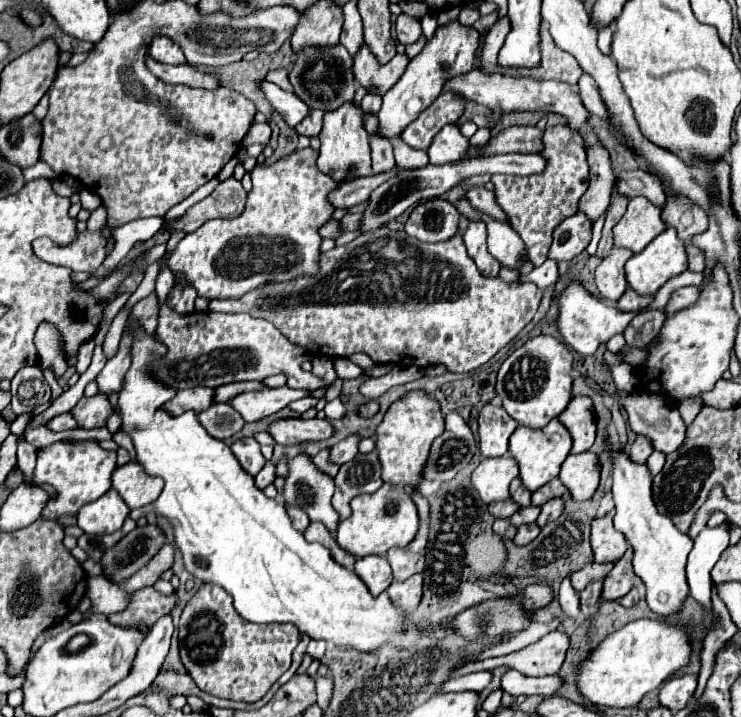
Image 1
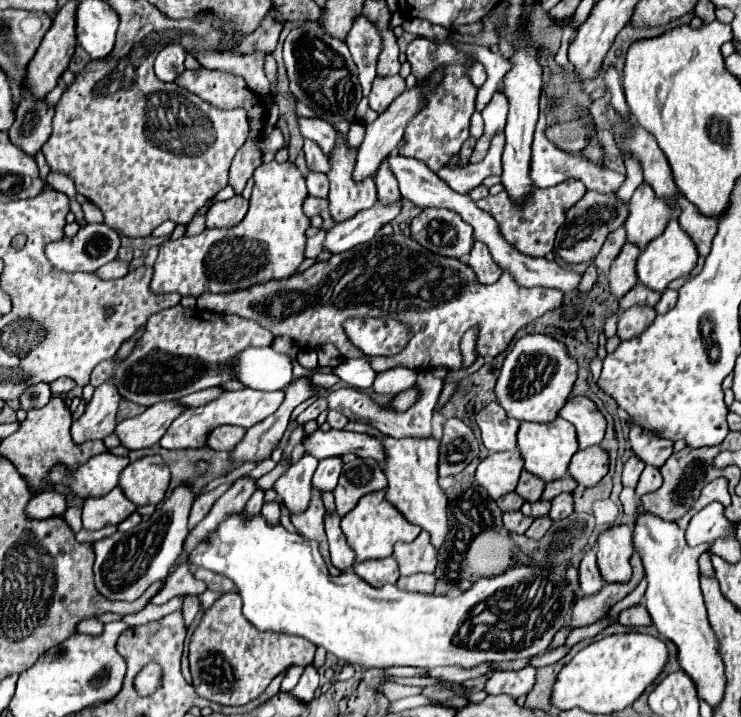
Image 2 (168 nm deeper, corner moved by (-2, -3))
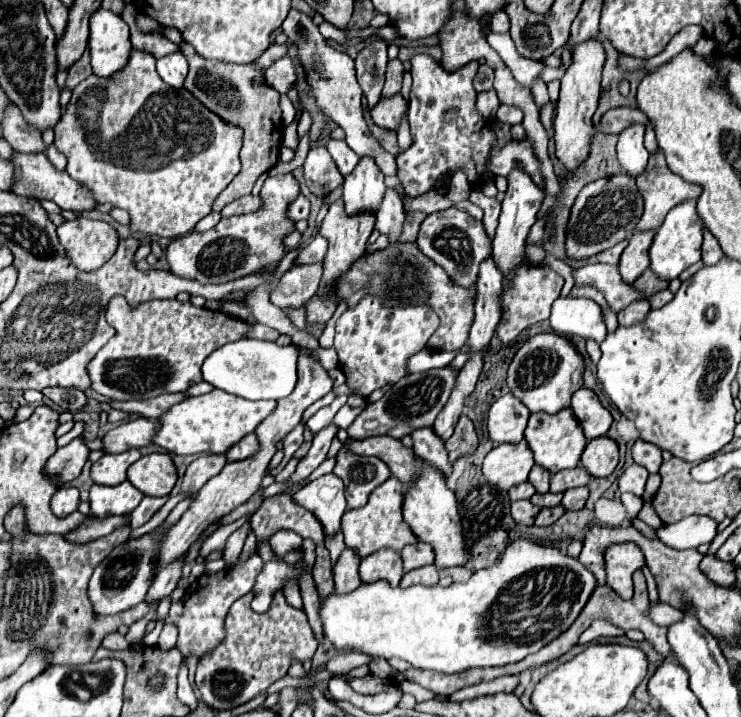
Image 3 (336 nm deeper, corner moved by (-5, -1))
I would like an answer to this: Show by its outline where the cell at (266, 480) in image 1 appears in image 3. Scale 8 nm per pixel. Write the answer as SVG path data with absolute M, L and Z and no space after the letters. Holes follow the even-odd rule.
M244 524L240 530L236 530L236 532L228 538L228 542L226 542L226 546L224 546L224 556L222 556L228 566L234 566L234 564L238 562L238 556L240 556L240 552L242 552L242 546L244 546L244 540L246 540L246 536L248 536L248 530L250 530L250 524Z

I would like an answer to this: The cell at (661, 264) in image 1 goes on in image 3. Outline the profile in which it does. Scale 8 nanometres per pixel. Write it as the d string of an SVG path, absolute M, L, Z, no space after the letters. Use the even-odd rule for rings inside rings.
M686 200L674 210L666 214L664 224L656 230L652 248L650 248L650 268L664 280L678 278L688 266L700 260L700 248L702 248L702 230L704 222L698 218L696 212L696 200Z

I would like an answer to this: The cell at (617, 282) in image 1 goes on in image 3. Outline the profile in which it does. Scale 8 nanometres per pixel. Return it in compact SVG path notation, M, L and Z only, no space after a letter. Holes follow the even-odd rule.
M636 230L634 236L628 240L628 246L620 258L620 274L624 282L632 284L650 266L648 250L652 246L652 238L654 238L652 230L646 230L646 232Z

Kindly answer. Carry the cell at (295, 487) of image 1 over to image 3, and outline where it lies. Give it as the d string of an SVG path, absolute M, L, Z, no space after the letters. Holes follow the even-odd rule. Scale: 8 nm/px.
M346 548L334 568L334 582L336 582L338 594L348 594L348 592L354 592L358 586L362 586L362 580L358 576L358 564L360 564L360 558L356 556L356 552Z

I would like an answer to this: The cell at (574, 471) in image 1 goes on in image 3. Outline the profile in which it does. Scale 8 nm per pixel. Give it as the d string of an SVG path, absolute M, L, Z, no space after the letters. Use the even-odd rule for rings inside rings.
M600 436L586 444L586 450L582 454L582 466L592 476L602 478L602 476L610 476L614 472L618 458L620 458L618 444L608 436Z

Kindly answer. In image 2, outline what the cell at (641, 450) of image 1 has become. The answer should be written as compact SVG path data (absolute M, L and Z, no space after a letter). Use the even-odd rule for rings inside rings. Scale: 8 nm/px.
M631 456L631 458L625 462L625 466L623 466L623 486L635 488L637 482L639 482L639 476L641 476L641 472L643 472L643 468L645 468L645 462L639 460L637 456Z

